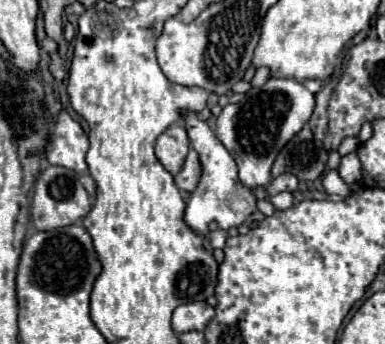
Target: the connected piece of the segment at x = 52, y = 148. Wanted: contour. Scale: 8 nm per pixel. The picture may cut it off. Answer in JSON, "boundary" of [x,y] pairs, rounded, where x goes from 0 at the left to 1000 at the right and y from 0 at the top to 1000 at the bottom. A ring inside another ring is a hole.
{"boundary":[[[158,320],[148,337],[143,384],[117,436],[122,471],[195,500],[221,500],[226,436],[231,436],[231,401],[216,384],[210,360],[200,360],[169,320]]]}

